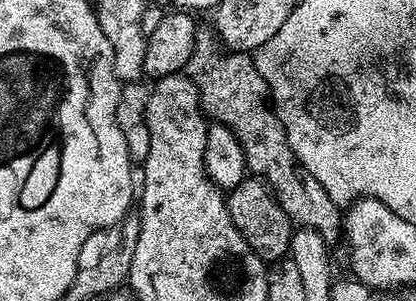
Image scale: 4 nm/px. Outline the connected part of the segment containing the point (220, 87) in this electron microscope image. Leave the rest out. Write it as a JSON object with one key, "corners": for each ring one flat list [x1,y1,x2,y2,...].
{"corners":[[196,26,195,52,189,57,185,74,188,79,192,79,195,87,199,90,200,107,214,122,226,124,229,130,236,135,241,149,244,150,247,171,252,176,262,179,271,188,275,200,279,202,281,209,285,209,285,213,291,218,292,224,313,229,321,235,328,245,335,245,338,239,340,242,345,218,344,212,341,210,340,204,335,203,333,197,329,197,329,193,325,193,321,181,317,181,317,177,313,177,299,164,299,158,295,156,289,145,289,137,281,125,279,114,269,102,267,82,261,77,254,58,247,53,215,51,215,47,217,48,217,36,214,30,210,26]]}

